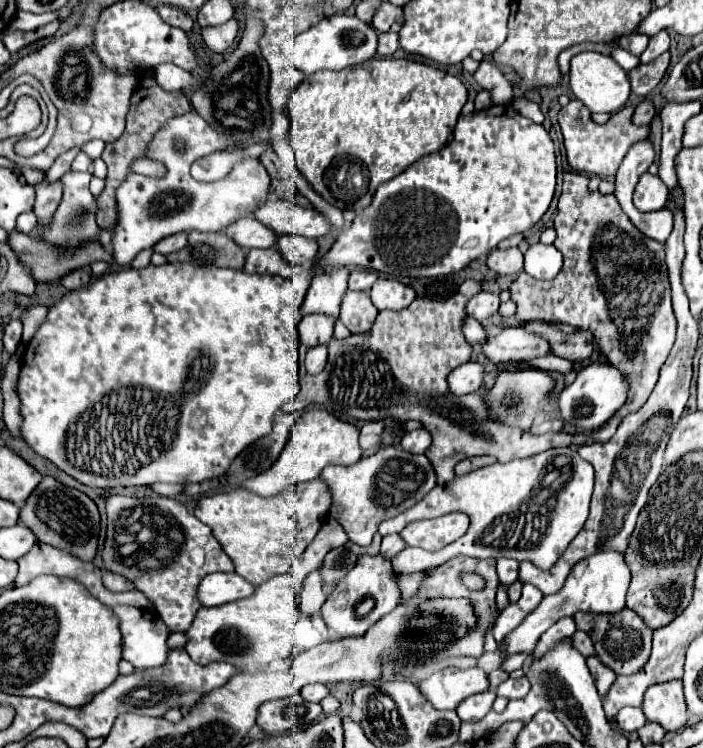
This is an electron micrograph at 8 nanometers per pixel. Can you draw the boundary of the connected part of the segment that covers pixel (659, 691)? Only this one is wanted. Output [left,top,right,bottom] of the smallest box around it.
[643,681,687,731]

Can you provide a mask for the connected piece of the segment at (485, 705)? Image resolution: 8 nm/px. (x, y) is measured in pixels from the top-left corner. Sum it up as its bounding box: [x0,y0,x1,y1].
[457,691,495,723]

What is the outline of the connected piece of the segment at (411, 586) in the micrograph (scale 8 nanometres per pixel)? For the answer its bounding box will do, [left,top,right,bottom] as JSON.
[397,573,425,599]

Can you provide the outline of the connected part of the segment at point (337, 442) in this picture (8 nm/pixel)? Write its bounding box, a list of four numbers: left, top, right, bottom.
[241,407,361,497]

